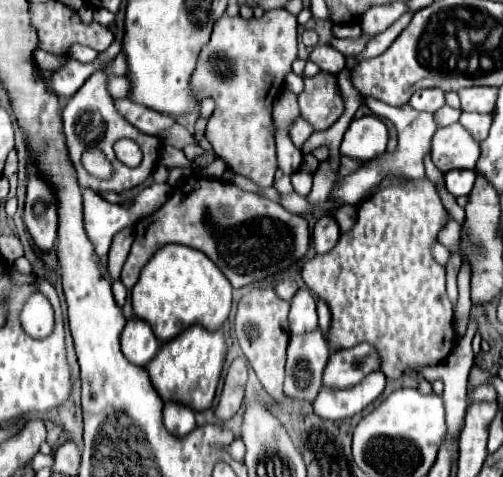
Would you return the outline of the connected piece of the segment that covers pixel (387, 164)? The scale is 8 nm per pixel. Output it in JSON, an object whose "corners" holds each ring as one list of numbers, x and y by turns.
{"corners":[[365,97,365,105,379,117,389,119,399,133,399,145,393,153,381,153,379,157,371,159,369,165,361,165,357,171,349,173,347,177,343,177,337,187,331,191,329,199,331,201,339,201,345,205,357,205,359,201,363,201,385,177,409,177,409,179,417,179,417,177,425,177,425,167,423,167,423,159,431,153,431,137,437,131,437,121,433,113,421,113,411,109,409,105,401,105,401,107,391,107,387,103,381,103,373,97]]}

